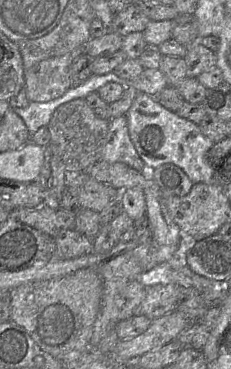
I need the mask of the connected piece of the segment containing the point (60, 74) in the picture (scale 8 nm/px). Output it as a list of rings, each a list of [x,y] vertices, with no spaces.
[[[72,51],[66,55],[52,57],[38,62],[29,69],[24,69],[24,90],[30,102],[49,102],[62,96],[70,87],[70,66],[78,54],[83,51]]]

